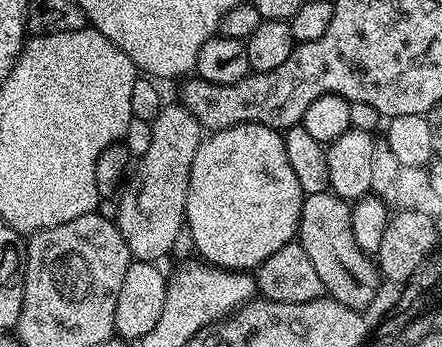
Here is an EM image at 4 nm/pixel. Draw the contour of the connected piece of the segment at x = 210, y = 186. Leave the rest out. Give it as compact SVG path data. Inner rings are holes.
M242 123L229 129L217 129L211 135L201 140L198 152L194 154L194 167L190 167L190 187L186 195L186 233L192 236L192 245L200 252L199 260L209 265L216 265L219 269L237 269L239 271L256 271L264 260L270 258L274 251L278 251L284 244L290 244L297 236L300 227L300 212L305 199L302 187L294 171L290 167L290 159L286 156L286 143L283 132L271 129L262 123Z

